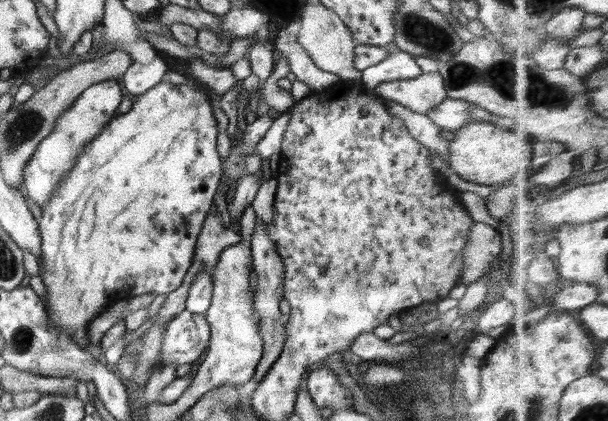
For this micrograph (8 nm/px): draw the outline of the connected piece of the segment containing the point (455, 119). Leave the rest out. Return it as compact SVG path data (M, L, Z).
M447 98L445 102L435 105L427 115L439 129L455 132L463 124L473 121L471 116L472 105L469 102Z

